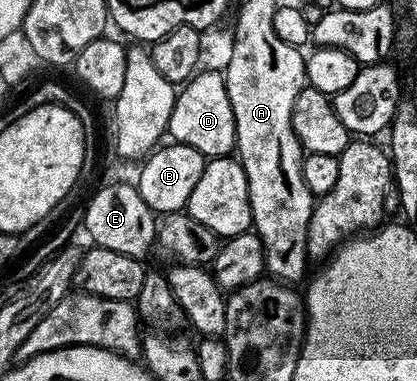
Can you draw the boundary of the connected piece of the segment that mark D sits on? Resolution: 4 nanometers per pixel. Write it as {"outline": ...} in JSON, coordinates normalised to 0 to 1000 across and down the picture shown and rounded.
{"outline":[[[475,184],[472,194],[427,236],[420,286],[410,286],[400,354],[412,373],[458,381],[458,391],[477,391],[477,402],[501,417],[525,417],[561,404],[568,383],[564,307],[554,286],[554,265],[544,255],[540,202],[528,184]]]}

